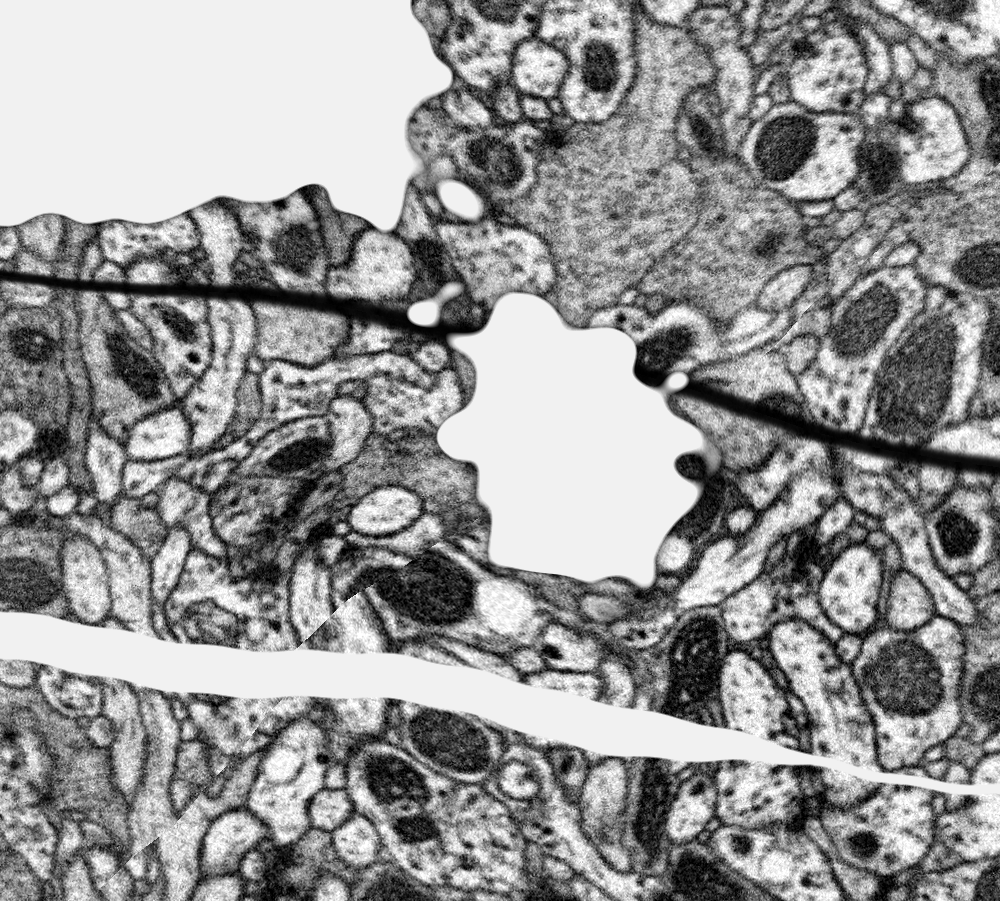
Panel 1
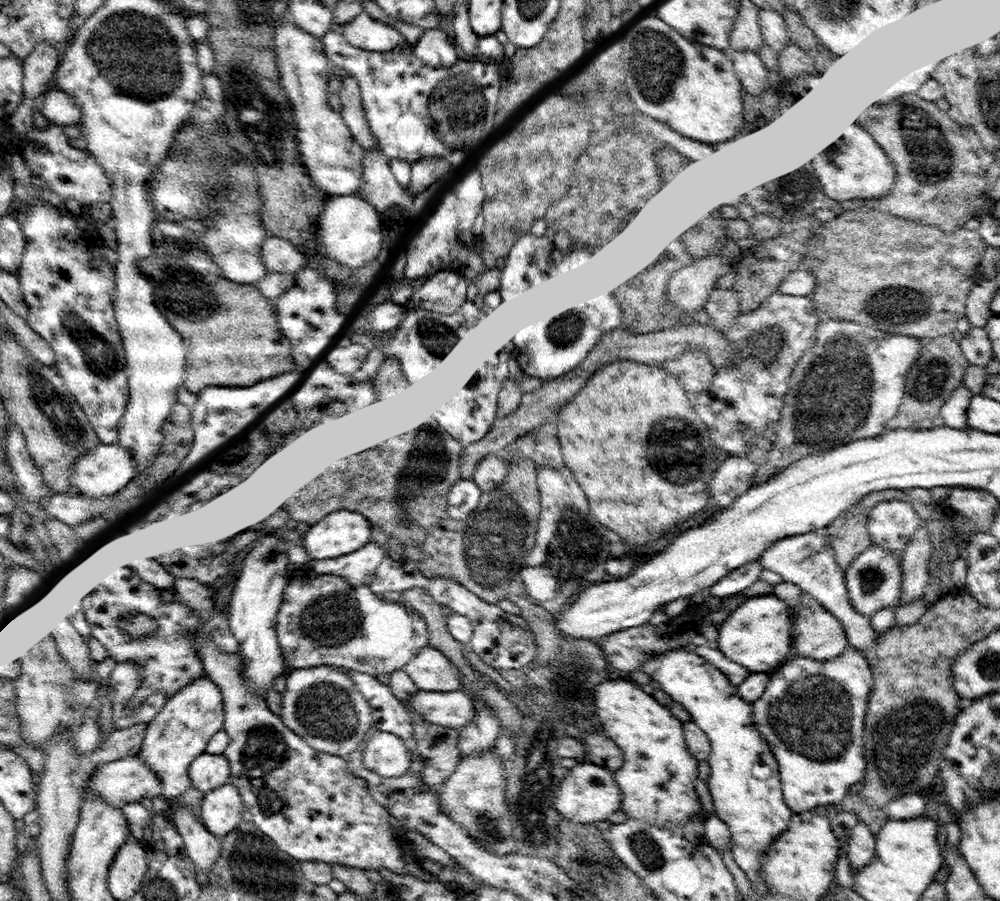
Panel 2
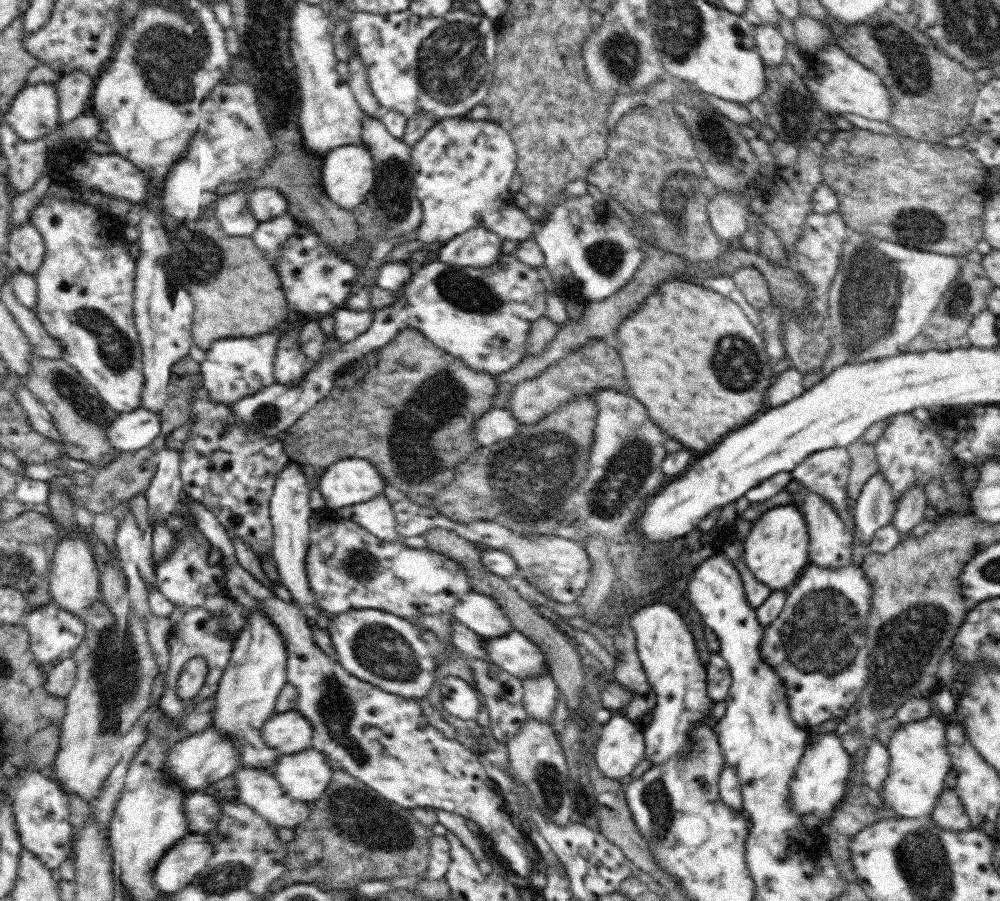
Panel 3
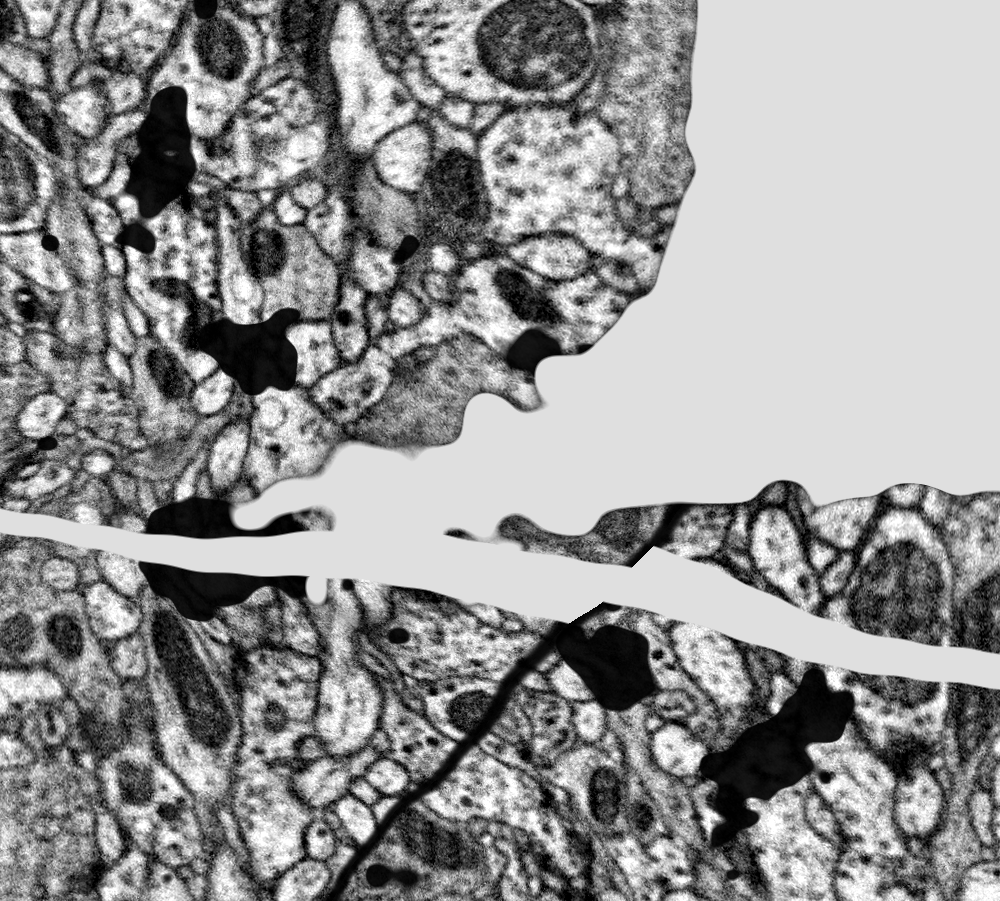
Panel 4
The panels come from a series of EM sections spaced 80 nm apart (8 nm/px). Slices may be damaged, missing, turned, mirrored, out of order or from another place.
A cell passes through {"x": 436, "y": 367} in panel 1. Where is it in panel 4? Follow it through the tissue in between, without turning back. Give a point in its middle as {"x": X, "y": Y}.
{"x": 403, "y": 309}

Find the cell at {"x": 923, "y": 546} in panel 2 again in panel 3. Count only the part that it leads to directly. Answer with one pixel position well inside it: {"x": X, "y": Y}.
{"x": 909, "y": 511}

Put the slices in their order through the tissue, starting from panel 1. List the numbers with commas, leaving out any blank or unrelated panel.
1, 2, 3, 4

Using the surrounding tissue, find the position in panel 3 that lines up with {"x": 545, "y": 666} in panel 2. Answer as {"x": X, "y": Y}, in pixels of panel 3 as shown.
{"x": 598, "y": 596}

